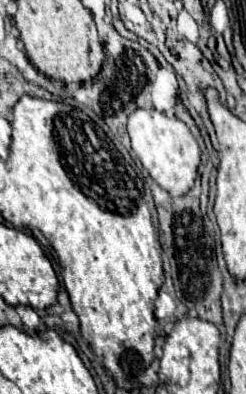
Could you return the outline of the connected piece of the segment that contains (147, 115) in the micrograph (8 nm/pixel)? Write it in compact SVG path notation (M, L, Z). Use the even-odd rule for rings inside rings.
M137 109L133 115L129 115L127 133L139 161L149 171L153 181L157 181L167 193L177 197L193 187L201 151L189 127L179 117L169 117L157 109Z

